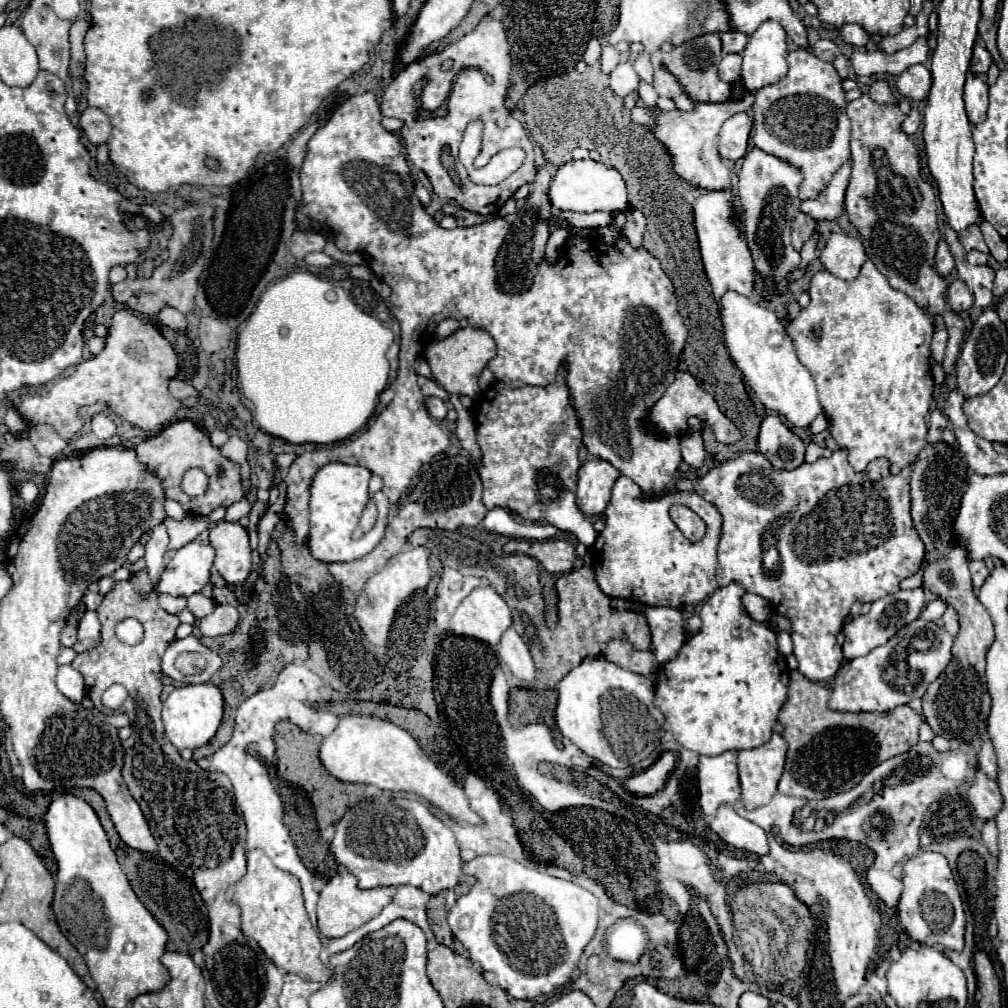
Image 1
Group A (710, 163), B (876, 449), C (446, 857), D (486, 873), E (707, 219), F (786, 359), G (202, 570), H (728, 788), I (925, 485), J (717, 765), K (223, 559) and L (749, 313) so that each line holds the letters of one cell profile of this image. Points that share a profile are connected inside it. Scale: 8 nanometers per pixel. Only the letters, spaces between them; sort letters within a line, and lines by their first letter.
A
B
C
D
E
F L
G
H J
I
K

